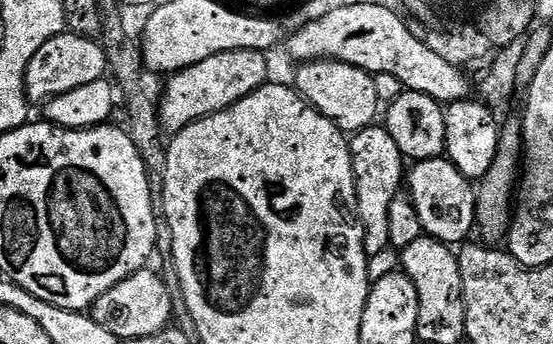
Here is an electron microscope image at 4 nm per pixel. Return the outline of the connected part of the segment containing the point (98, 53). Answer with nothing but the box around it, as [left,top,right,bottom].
[25,32,108,104]

